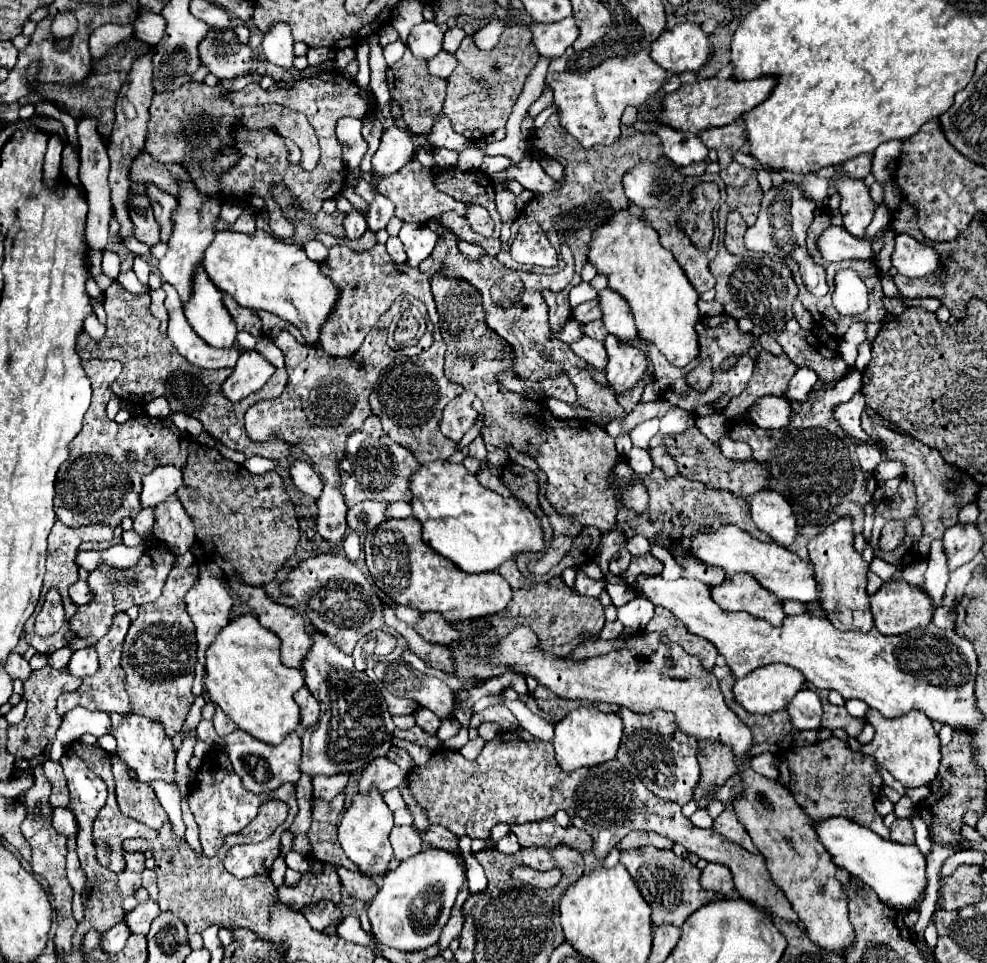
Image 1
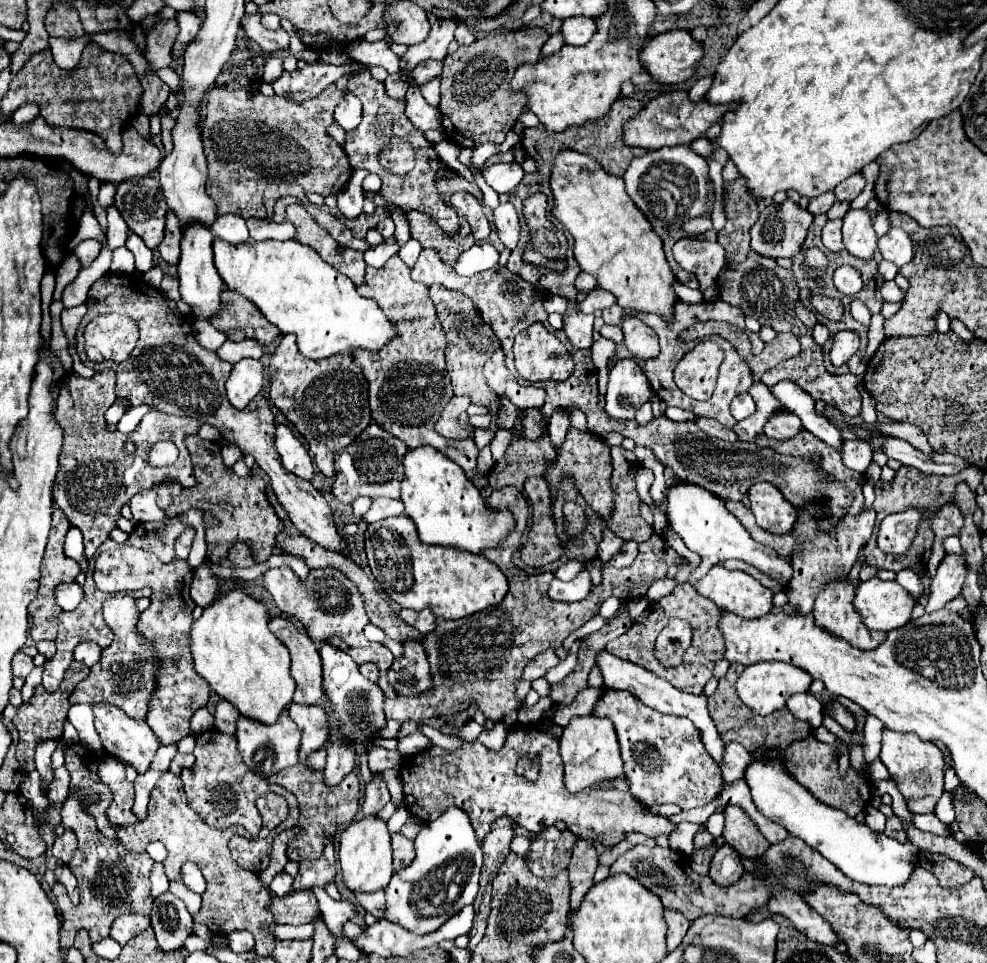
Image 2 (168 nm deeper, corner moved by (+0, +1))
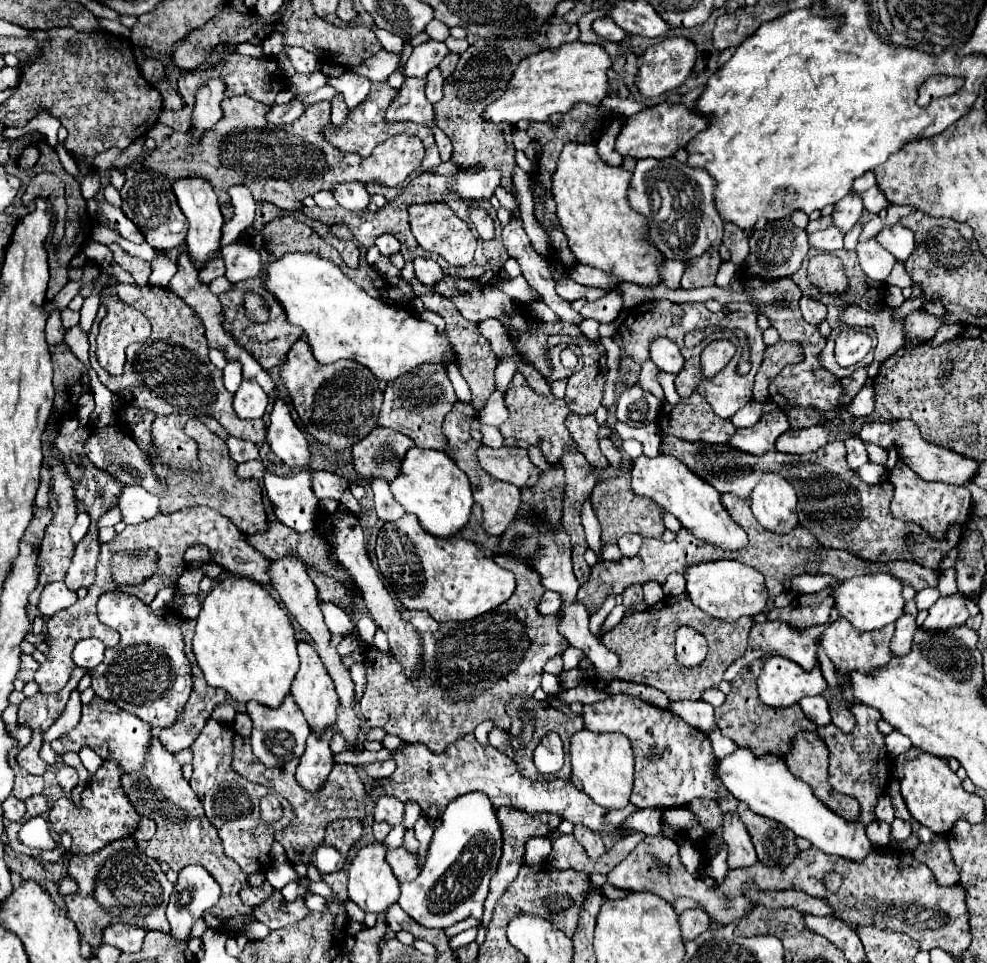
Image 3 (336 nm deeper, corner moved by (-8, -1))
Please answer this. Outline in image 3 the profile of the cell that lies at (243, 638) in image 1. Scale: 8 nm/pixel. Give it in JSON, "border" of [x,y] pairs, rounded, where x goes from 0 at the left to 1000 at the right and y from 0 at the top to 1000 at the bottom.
{"border":[[[232,599],[232,603],[220,605],[206,622],[196,678],[208,707],[214,713],[226,713],[236,728],[260,728],[275,736],[285,734],[303,695],[299,670],[299,655],[291,637],[266,607],[248,599]]]}

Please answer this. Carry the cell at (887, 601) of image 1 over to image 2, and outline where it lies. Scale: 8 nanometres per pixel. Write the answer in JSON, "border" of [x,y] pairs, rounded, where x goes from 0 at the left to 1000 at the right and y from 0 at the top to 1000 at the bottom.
{"border":[[[884,599],[872,603],[866,614],[866,632],[870,634],[874,649],[882,655],[903,655],[923,645],[925,620],[909,605]]]}

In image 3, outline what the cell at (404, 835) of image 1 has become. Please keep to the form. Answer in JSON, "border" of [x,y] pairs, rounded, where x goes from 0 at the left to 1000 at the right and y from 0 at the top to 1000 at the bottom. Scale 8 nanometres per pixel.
{"border":[[[410,880],[396,882],[392,886],[392,896],[396,898],[396,902],[404,915],[416,915],[425,909],[425,888],[412,884]]]}

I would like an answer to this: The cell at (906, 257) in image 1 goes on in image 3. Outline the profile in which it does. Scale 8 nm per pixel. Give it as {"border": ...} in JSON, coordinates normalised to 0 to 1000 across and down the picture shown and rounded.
{"border":[[[909,232],[903,238],[895,238],[889,244],[889,250],[909,269],[909,271],[919,271],[927,259],[927,242],[913,232]]]}

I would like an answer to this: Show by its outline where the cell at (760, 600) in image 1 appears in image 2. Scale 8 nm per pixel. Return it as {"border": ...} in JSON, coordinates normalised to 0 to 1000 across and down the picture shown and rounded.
{"border":[[[724,587],[718,591],[718,595],[708,601],[704,607],[704,614],[708,618],[712,618],[714,622],[720,622],[728,632],[737,634],[737,637],[745,637],[753,643],[765,643],[765,641],[773,641],[783,632],[783,614],[773,610],[767,601],[763,601],[761,597],[747,593],[747,591],[735,591],[733,587]]]}

